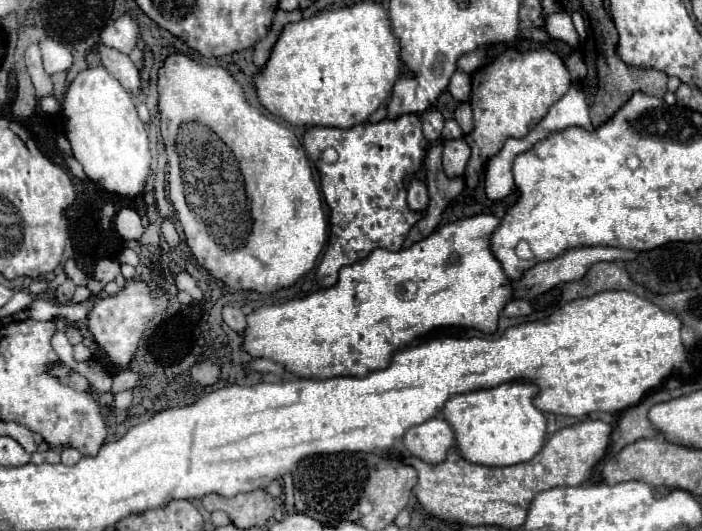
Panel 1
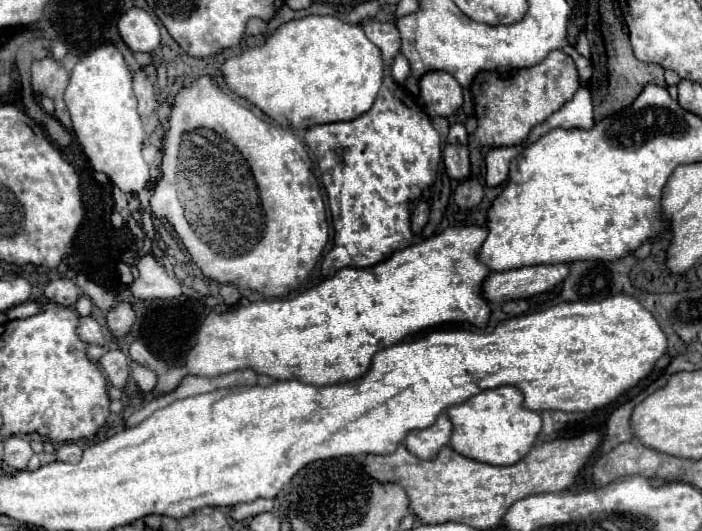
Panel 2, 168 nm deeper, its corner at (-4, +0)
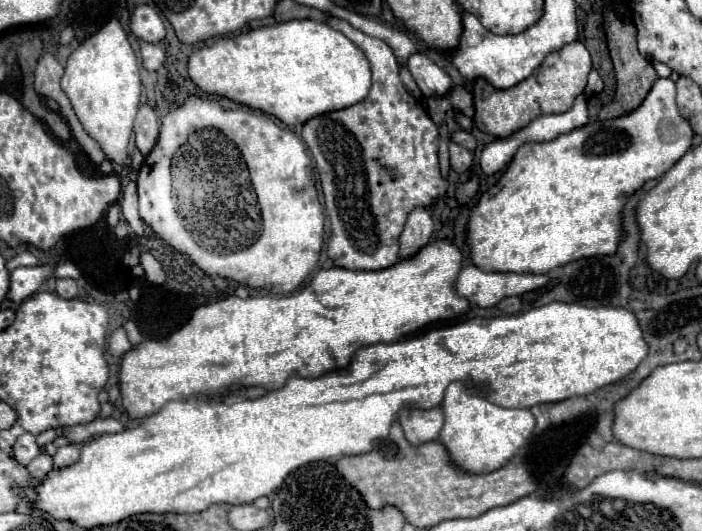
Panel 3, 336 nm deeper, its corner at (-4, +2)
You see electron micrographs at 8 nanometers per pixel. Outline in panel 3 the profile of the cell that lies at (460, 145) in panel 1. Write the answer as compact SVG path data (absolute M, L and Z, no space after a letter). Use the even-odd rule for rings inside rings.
M450 143L450 165L456 173L466 173L472 165L472 153L458 143Z

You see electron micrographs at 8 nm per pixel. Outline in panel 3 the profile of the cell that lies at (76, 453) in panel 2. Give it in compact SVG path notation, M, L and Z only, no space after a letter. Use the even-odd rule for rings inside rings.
M68 443L68 445L64 445L64 447L58 447L58 451L56 451L56 455L54 455L54 467L56 467L56 469L58 469L58 467L68 467L68 465L76 463L78 457L80 457L78 445Z

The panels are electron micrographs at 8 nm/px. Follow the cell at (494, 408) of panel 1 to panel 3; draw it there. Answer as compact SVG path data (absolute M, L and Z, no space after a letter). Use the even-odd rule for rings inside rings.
M462 381L450 383L442 403L444 411L444 427L440 431L442 443L448 447L448 453L464 471L488 473L506 465L514 453L526 445L532 429L536 427L536 419L530 409L504 409L492 401L488 401L480 387L468 385Z

